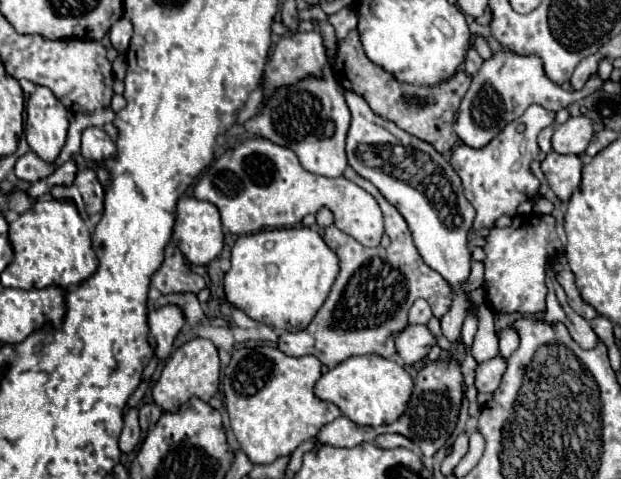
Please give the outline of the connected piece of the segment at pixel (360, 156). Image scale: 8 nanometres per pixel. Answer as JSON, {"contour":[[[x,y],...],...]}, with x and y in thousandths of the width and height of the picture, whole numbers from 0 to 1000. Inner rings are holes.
{"contour":[[[559,190],[556,211],[565,228],[565,265],[559,278],[562,344],[643,436],[665,486],[681,545],[700,562],[729,608],[739,608],[758,570],[762,537],[752,516],[752,491],[765,453],[765,436],[746,407],[739,365],[697,303],[601,236],[581,198]]]}

